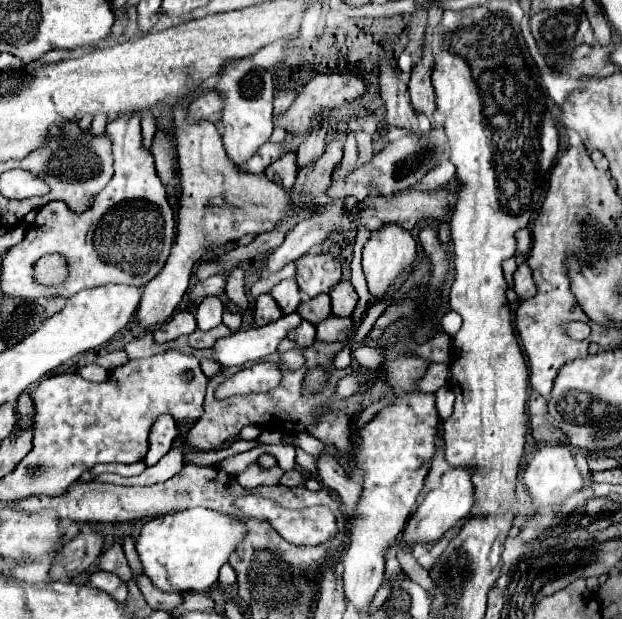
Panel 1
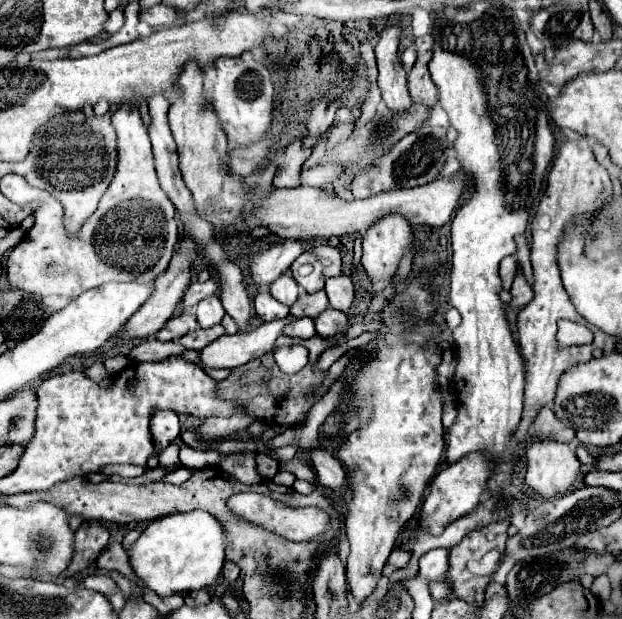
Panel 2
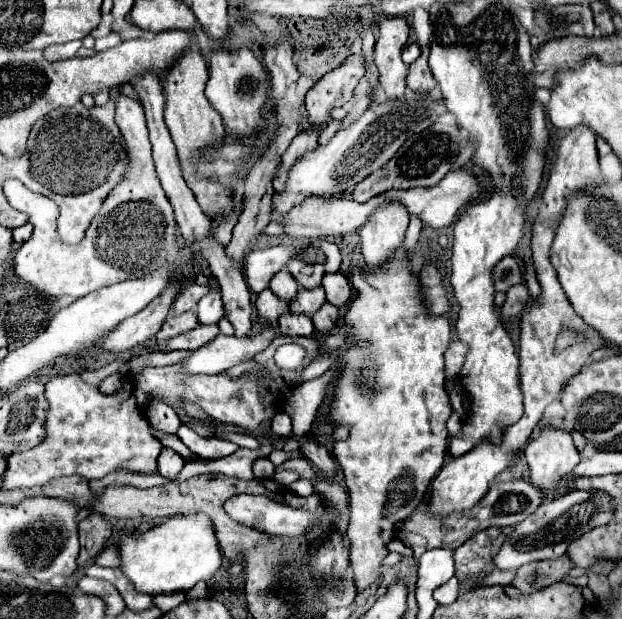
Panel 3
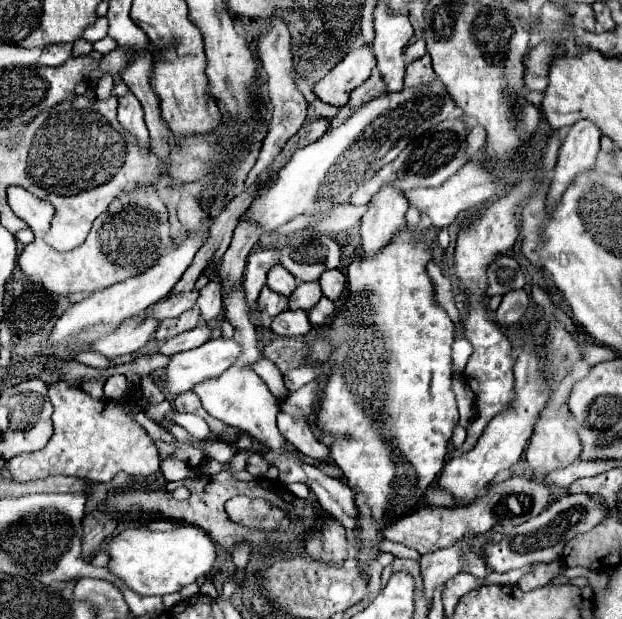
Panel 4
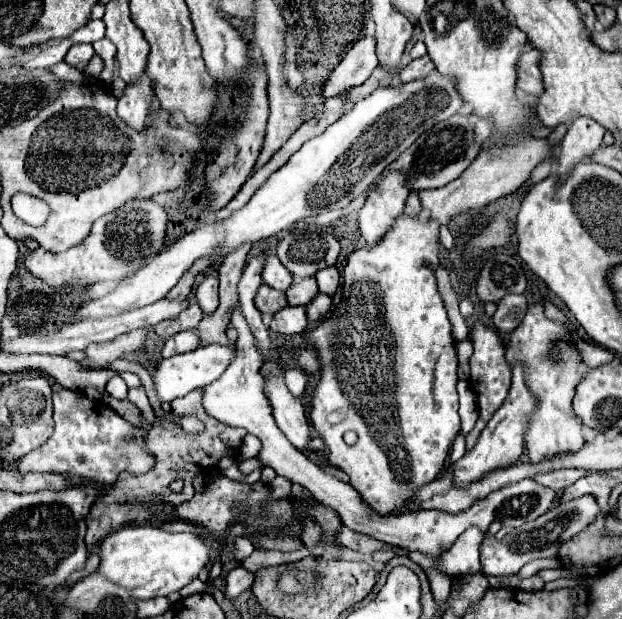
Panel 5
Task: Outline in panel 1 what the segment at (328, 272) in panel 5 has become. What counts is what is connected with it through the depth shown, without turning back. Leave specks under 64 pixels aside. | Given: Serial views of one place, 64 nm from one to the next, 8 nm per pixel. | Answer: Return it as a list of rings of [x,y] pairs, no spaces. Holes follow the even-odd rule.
[[[340,280],[336,284],[336,288],[332,288],[330,298],[332,298],[332,312],[336,316],[350,316],[358,302],[358,294],[354,292],[354,288],[348,280]]]

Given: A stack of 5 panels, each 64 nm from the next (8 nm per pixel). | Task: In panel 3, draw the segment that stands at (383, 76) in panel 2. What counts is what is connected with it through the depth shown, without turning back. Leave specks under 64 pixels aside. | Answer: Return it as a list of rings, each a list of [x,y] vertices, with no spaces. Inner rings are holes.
[[[382,18],[378,22],[378,38],[374,46],[374,64],[378,66],[380,72],[380,86],[384,88],[386,96],[390,100],[398,100],[406,92],[406,64],[402,62],[402,48],[406,46],[406,40],[410,36],[410,26],[406,18]]]

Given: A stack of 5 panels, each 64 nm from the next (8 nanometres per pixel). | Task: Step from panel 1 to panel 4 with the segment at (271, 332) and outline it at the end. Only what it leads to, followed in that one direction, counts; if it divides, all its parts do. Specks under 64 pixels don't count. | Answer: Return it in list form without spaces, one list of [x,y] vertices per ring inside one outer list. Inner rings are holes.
[[[228,338],[208,340],[208,344],[202,344],[200,348],[174,354],[174,356],[170,358],[168,366],[164,368],[166,374],[164,374],[162,380],[160,380],[160,388],[164,390],[164,394],[170,394],[170,396],[184,394],[184,392],[192,390],[196,384],[220,376],[224,370],[228,370],[228,368],[236,362],[238,356],[240,356],[240,346],[238,346],[234,340],[228,340]]]

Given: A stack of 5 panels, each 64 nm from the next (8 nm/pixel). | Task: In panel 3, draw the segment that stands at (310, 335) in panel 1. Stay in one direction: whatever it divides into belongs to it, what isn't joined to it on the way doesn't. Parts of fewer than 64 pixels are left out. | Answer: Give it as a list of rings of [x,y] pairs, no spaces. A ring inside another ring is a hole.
[[[288,312],[280,316],[280,320],[276,322],[276,330],[286,336],[310,336],[314,332],[314,326],[308,316]]]

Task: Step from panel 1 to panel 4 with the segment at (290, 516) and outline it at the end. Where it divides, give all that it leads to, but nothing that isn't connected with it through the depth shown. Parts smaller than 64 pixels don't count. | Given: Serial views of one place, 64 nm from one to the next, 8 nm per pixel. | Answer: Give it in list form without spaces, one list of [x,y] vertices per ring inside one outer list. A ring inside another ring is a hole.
[[[236,496],[226,502],[226,512],[234,522],[242,522],[248,528],[288,530],[290,526],[288,516],[280,508],[270,506],[268,502],[256,498]]]

